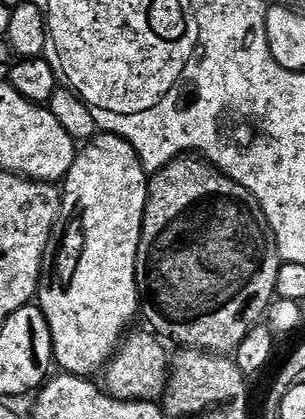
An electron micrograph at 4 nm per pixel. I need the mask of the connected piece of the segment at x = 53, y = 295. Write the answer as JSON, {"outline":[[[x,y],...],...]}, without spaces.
{"outline":[[[99,132],[90,138],[77,150],[74,162],[64,178],[66,193],[61,194],[60,209],[66,212],[66,218],[62,221],[62,250],[58,253],[58,262],[53,265],[50,259],[43,260],[40,266],[40,284],[36,294],[36,305],[41,309],[46,317],[48,334],[51,337],[51,347],[53,349],[53,364],[58,365],[59,370],[70,375],[90,375],[90,372],[101,366],[111,354],[113,343],[119,340],[118,331],[125,325],[133,313],[137,314],[140,309],[140,298],[138,295],[138,277],[134,274],[134,264],[138,258],[138,240],[142,234],[142,220],[146,210],[146,200],[148,199],[148,174],[142,167],[142,160],[136,155],[136,151],[122,137],[117,137],[114,133]]]}

